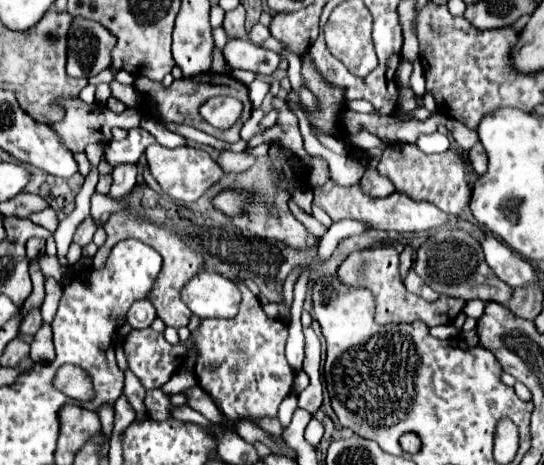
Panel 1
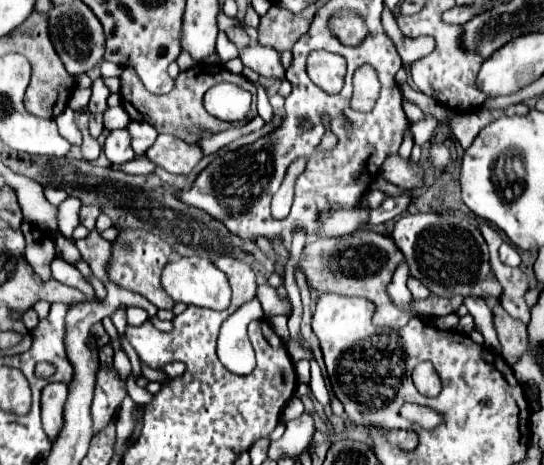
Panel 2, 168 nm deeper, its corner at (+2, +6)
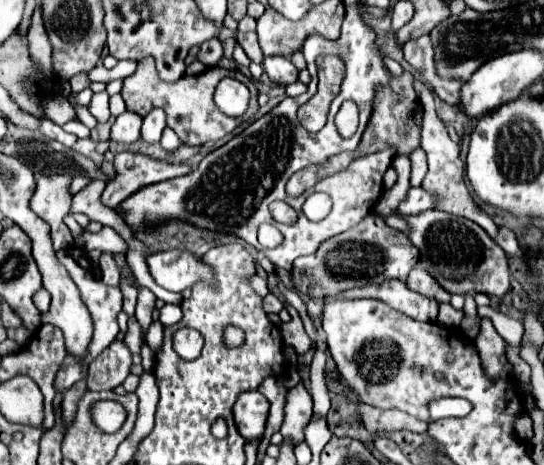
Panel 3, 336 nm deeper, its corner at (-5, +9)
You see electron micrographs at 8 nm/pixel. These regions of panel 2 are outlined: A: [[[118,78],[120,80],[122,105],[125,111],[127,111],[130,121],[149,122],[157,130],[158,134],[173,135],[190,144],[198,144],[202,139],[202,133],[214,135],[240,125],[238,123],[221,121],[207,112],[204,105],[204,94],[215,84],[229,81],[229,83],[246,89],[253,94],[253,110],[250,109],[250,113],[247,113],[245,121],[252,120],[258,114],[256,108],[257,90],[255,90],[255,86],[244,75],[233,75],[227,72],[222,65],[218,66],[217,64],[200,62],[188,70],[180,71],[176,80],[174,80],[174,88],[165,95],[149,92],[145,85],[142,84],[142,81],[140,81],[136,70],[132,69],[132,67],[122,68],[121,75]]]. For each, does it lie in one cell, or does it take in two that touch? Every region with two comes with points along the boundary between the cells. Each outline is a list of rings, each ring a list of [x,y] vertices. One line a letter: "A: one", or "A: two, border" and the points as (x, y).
A: one

